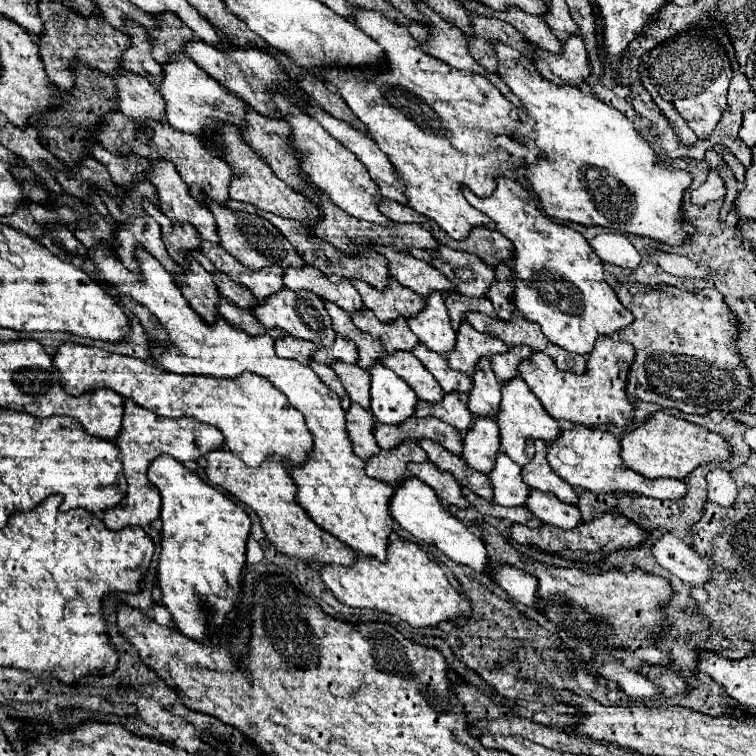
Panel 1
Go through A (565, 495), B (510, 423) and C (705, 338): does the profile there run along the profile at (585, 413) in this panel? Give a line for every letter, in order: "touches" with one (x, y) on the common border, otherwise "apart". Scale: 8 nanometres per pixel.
A: apart
B: touches (539, 399)
C: touches (629, 364)

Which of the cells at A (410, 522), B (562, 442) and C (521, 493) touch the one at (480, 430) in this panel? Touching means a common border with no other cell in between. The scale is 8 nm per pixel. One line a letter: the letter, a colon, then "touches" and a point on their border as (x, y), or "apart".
A: apart
B: apart
C: touches (493, 462)

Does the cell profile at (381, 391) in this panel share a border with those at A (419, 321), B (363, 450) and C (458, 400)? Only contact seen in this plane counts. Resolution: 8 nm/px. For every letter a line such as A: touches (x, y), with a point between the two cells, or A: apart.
A: apart
B: touches (372, 414)
C: touches (415, 406)

